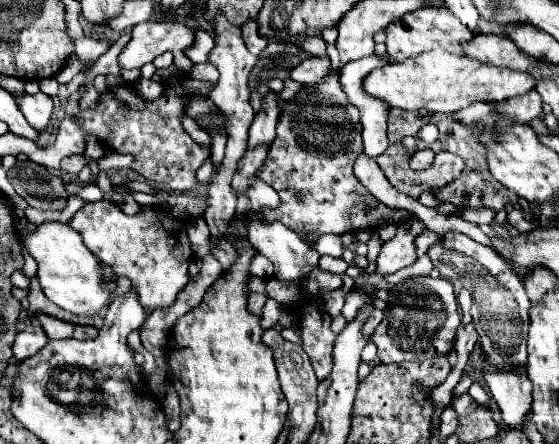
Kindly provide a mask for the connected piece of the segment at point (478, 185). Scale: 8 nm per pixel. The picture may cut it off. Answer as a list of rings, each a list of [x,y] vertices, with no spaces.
[[[458,121],[458,127],[454,129],[448,129],[444,133],[444,129],[440,131],[440,147],[436,147],[436,143],[432,143],[428,149],[432,149],[434,153],[440,153],[440,151],[450,151],[450,153],[456,153],[464,159],[466,167],[462,171],[462,175],[456,179],[456,183],[450,183],[442,189],[430,189],[430,193],[440,201],[440,203],[452,203],[452,205],[458,205],[458,207],[464,207],[464,209],[482,209],[482,207],[488,207],[488,209],[494,209],[494,211],[500,211],[506,203],[518,203],[518,195],[514,195],[513,191],[507,190],[500,192],[499,190],[503,186],[492,177],[490,171],[488,171],[488,163],[486,163],[486,145],[480,143],[480,139],[474,139],[474,133],[468,125],[462,125]]]

